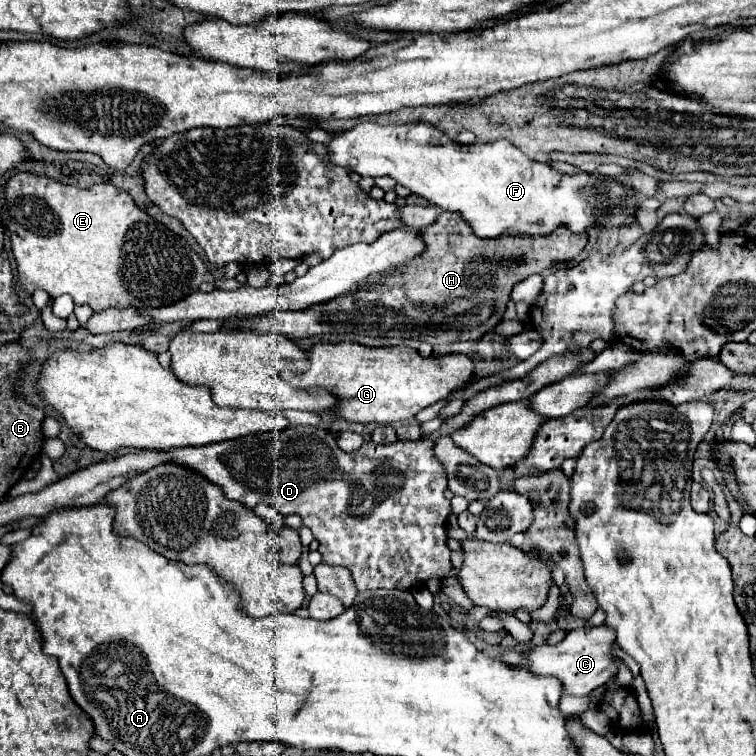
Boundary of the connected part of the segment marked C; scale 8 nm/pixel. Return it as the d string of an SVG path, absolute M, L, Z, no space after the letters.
M583 626L577 630L571 630L565 640L557 646L531 646L527 652L523 652L527 660L527 670L535 676L555 676L561 680L563 694L571 696L587 696L591 690L603 686L613 674L617 674L617 666L611 662L615 656L611 652L613 644L613 632L605 626Z

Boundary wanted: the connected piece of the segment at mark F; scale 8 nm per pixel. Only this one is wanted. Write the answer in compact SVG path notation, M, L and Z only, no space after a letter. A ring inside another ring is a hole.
M361 122L351 130L331 134L331 144L327 144L327 158L353 170L361 176L391 176L397 184L409 188L413 194L423 196L427 202L441 206L449 212L459 212L471 224L473 232L481 238L495 238L501 234L549 234L559 224L569 226L573 232L583 232L589 226L625 226L631 222L629 214L635 212L635 196L629 196L617 182L601 182L593 174L567 176L553 170L547 164L529 160L519 148L507 140L497 140L493 144L459 144L453 142L445 132L429 122L413 122L405 126L379 126L371 122Z

